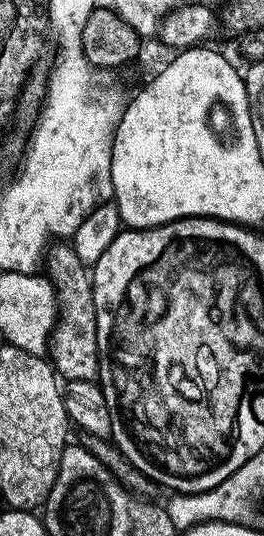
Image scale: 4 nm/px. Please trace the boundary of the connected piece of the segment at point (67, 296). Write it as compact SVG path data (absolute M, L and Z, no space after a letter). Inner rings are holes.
M58 241L53 244L47 250L44 256L44 274L47 279L50 280L50 283L54 286L54 292L56 293L56 297L58 298L58 319L54 322L54 332L50 334L50 345L48 348L48 359L49 362L52 364L55 372L63 380L69 381L72 379L93 379L97 380L98 378L98 334L96 333L96 305L94 304L94 280L92 278L92 271L89 266L86 267L82 264L82 259L80 256L77 255L76 252L70 248L71 244L66 241Z

